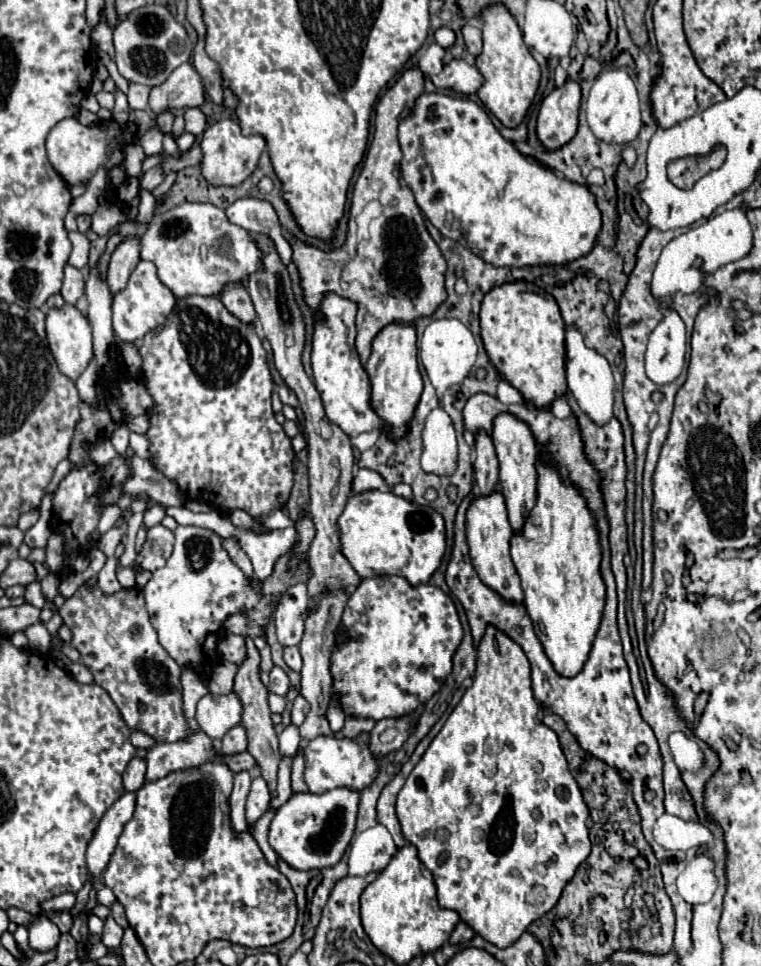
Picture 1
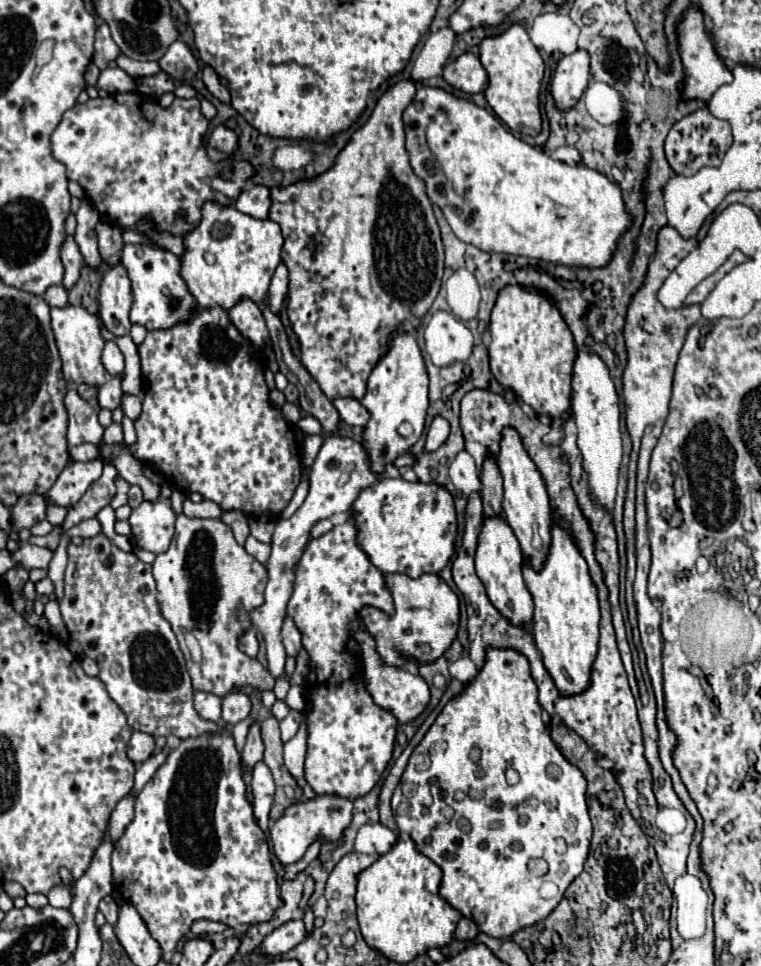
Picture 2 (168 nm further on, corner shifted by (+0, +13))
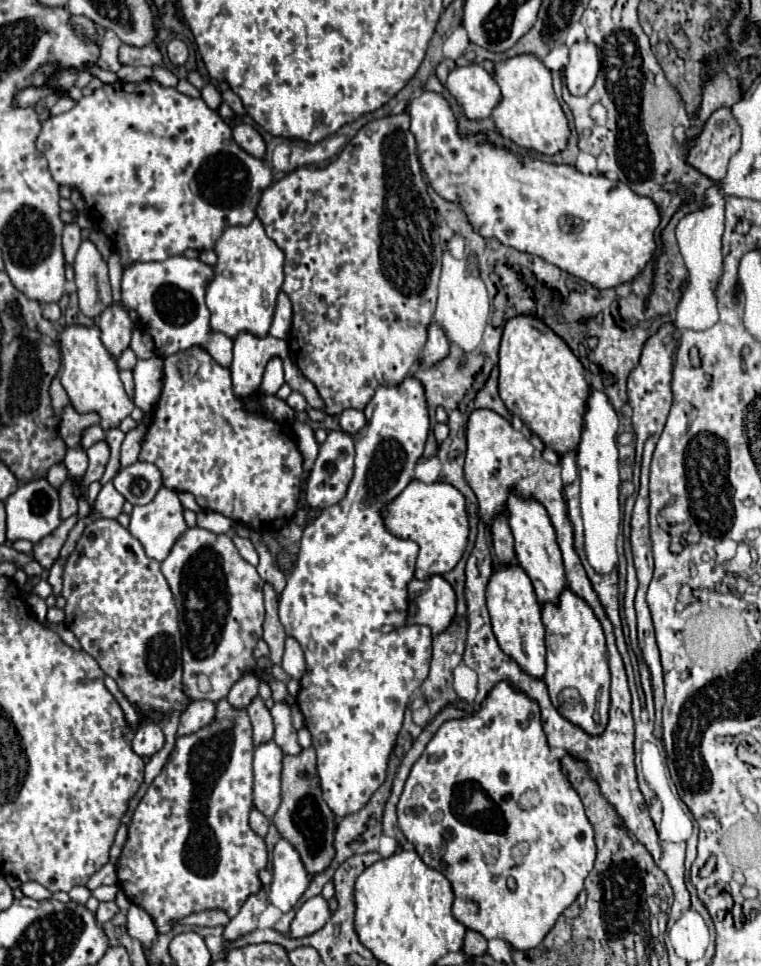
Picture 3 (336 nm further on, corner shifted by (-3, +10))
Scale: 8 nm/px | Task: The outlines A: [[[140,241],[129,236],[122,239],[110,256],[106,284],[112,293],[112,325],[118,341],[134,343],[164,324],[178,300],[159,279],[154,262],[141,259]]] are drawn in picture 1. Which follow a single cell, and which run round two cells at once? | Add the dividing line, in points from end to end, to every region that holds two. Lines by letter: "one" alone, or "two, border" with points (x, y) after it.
A: two, border (142, 259), (130, 272), (125, 287), (112, 297)

